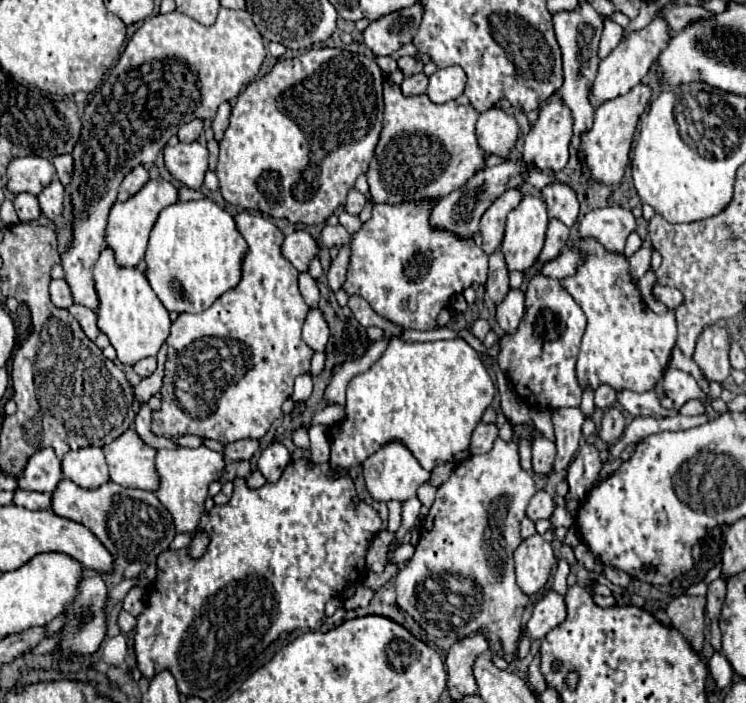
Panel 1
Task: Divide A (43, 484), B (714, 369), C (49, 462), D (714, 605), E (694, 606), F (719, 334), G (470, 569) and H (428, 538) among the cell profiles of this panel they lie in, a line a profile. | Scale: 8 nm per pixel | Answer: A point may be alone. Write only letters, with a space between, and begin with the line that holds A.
A C
B F
D
E
G H

